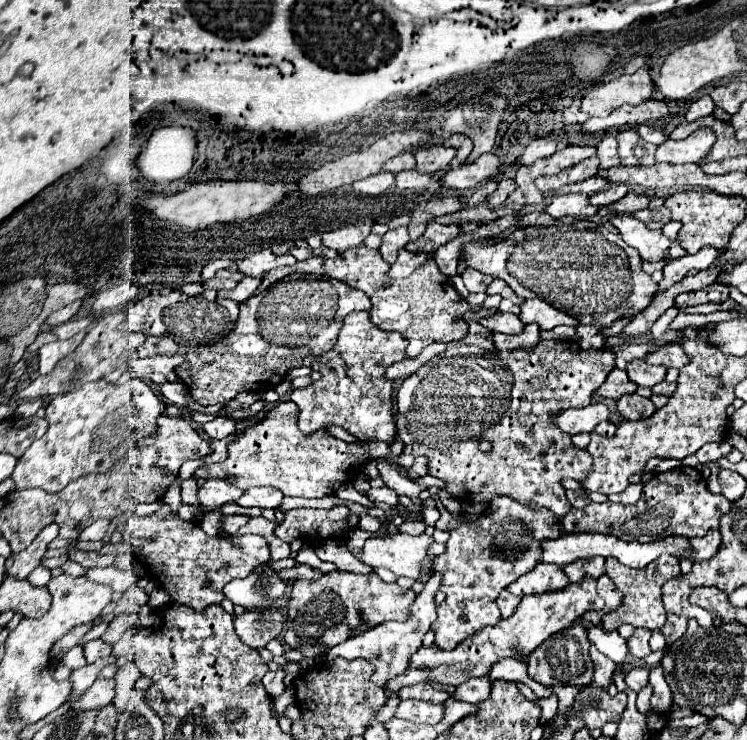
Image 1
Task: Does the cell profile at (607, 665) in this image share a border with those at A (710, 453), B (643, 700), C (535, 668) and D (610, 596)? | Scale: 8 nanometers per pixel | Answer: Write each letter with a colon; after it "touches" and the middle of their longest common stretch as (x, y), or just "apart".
A: apart
B: apart
C: touches (592, 662)
D: apart

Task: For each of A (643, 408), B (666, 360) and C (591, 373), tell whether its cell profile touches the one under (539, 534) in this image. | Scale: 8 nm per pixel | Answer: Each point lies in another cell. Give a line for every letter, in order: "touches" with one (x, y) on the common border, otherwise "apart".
A: apart
B: apart
C: touches (526, 505)

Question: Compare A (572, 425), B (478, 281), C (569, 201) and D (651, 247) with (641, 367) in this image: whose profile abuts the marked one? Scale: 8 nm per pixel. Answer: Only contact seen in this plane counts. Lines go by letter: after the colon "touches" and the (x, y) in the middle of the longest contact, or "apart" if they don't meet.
A: apart
B: apart
C: apart
D: apart

